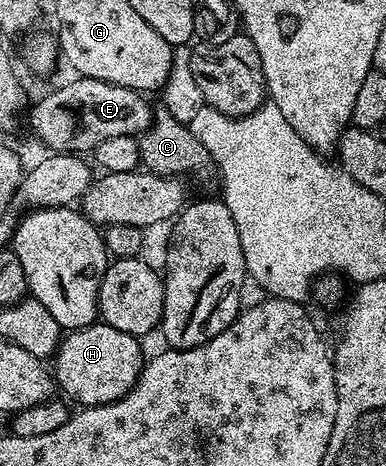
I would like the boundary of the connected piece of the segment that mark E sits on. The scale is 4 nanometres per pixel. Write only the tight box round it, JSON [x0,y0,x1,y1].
[28,76,154,155]

